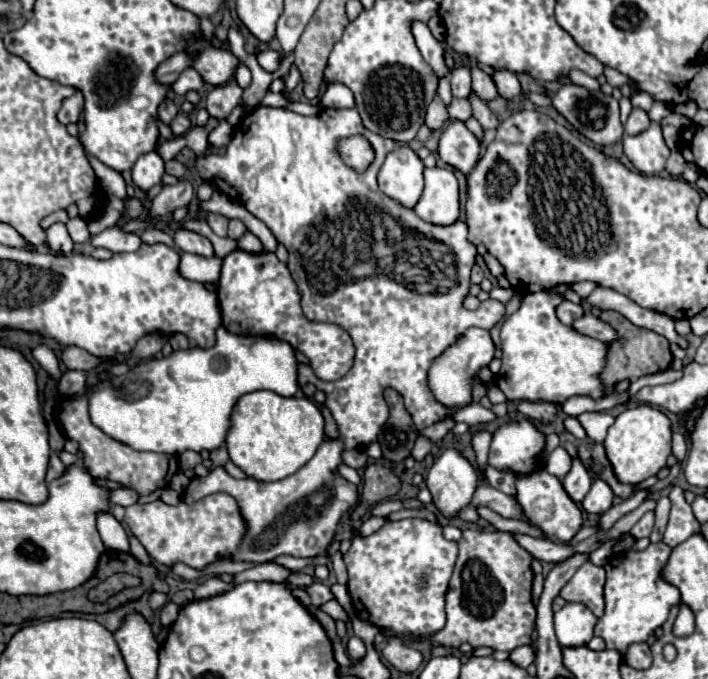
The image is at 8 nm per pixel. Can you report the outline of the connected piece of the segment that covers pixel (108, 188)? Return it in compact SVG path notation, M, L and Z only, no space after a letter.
M98 164L94 170L96 170L96 178L100 180L107 195L114 195L122 200L127 198L126 183L116 170L112 170L104 164Z

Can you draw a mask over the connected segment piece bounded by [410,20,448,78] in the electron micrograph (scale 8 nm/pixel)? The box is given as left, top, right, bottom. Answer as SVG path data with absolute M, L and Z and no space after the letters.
M412 22L410 24L410 30L412 30L412 36L416 40L416 46L420 48L424 60L434 68L434 72L438 74L438 78L446 76L446 64L444 64L444 58L442 58L442 52L444 52L444 44L440 40L436 40L430 32L430 28L424 24L424 22Z

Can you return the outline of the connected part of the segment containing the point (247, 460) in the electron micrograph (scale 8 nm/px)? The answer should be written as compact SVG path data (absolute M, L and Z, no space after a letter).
M274 392L244 394L232 414L232 430L226 438L230 460L248 476L264 482L282 480L300 470L324 442L324 418L308 398L282 398Z

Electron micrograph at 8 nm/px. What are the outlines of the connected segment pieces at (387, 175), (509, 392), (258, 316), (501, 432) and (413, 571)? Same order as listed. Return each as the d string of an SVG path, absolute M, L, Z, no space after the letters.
M398 146L386 156L378 172L378 186L386 196L412 208L424 188L422 170L424 164L416 152L408 146Z
M548 292L526 294L518 312L508 316L500 330L502 340L502 368L496 376L496 386L506 394L508 400L528 400L528 402L554 402L562 404L572 396L590 396L602 398L606 396L604 384L600 384L600 372L604 370L604 360L608 354L608 346L596 338L584 336L576 332L572 326L560 324L554 314L554 308L560 304L558 296L550 296Z
M242 250L230 252L222 260L222 274L218 282L218 302L222 310L222 324L226 330L244 336L272 334L272 324L284 320L306 320L300 308L300 292L276 254L248 254Z
M522 420L522 422L508 422L506 426L498 428L492 436L492 446L490 446L490 456L488 464L500 468L500 470L512 470L514 474L528 474L536 470L536 458L544 448L544 434L538 432L534 422Z
M406 518L384 524L378 532L366 538L352 538L352 546L344 556L348 568L348 592L354 602L358 618L372 622L378 628L390 628L398 634L432 634L446 624L444 596L448 580L456 564L456 542L450 542L442 534L442 526L424 518Z

